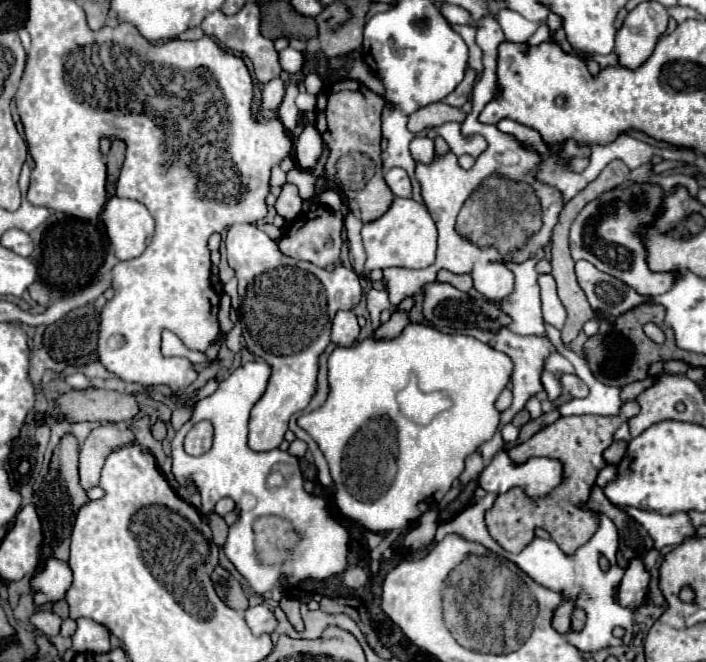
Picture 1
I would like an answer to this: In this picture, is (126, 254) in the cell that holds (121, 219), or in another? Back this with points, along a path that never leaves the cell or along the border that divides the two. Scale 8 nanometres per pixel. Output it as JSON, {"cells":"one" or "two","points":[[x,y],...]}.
{"cells":"one","points":[[127,231]]}

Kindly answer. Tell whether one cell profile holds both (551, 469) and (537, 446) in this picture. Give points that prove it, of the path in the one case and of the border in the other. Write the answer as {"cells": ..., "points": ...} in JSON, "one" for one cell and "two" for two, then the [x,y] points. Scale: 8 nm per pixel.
{"cells":"two","points":[[553,489],[561,484],[561,480],[563,480],[563,467],[558,460],[547,457],[534,457],[529,458],[525,464]]}

